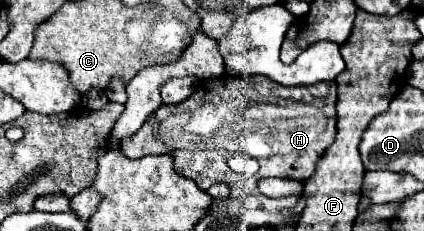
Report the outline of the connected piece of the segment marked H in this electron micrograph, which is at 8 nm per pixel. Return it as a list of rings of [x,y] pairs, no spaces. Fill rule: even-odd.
[[[222,75],[216,81],[196,81],[194,93],[178,103],[178,105],[160,105],[128,139],[122,139],[120,151],[130,157],[146,157],[146,155],[170,155],[174,159],[174,169],[178,175],[192,179],[202,191],[212,187],[218,181],[228,185],[236,185],[236,173],[228,167],[228,157],[248,153],[260,163],[258,175],[254,175],[254,183],[260,177],[282,177],[306,181],[316,171],[318,159],[328,151],[328,147],[336,139],[336,101],[338,101],[338,83],[324,81],[314,85],[298,85],[284,87],[272,81],[266,75],[250,75],[250,77],[230,77]]]

